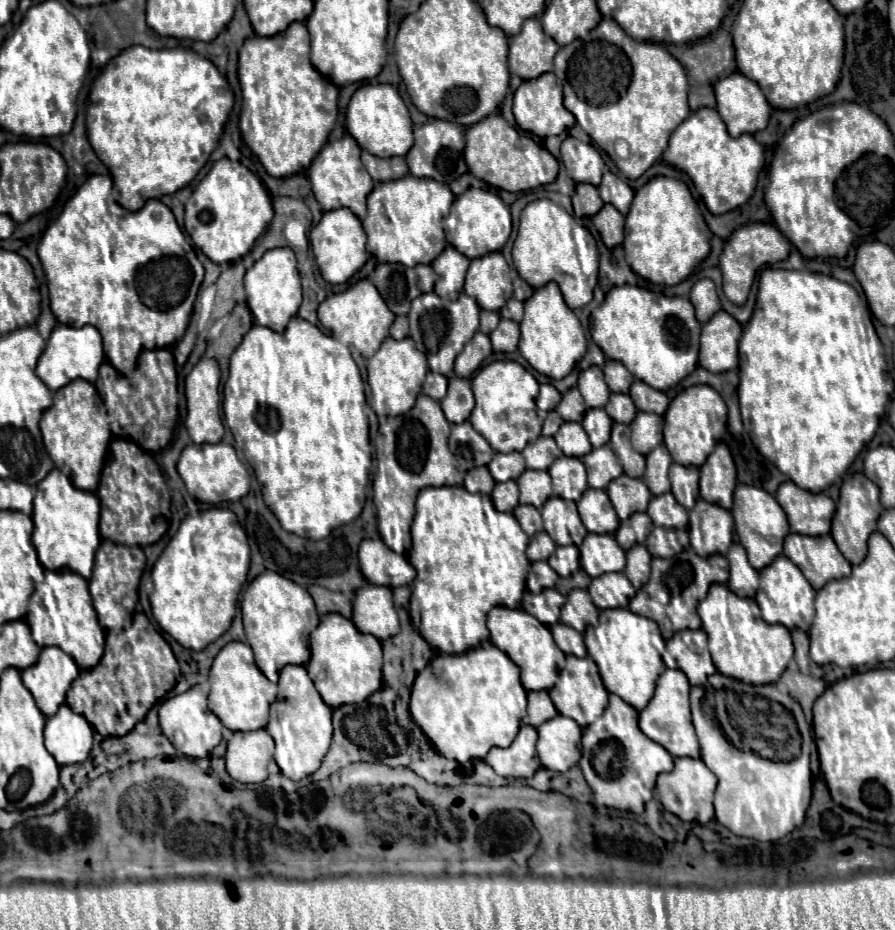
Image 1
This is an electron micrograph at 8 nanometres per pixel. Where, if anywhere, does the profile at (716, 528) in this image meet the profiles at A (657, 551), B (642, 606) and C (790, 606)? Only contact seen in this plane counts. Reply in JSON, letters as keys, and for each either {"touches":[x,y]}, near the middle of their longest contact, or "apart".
{"A":{"touches":[688,536]},"B":{"touches":[706,556]},"C":"apart"}

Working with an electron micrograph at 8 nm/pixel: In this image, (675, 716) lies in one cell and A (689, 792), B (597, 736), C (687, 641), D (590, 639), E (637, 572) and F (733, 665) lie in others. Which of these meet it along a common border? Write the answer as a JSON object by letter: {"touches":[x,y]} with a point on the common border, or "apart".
{"A":{"touches":[688,756]},"B":{"touches":[652,739]},"C":{"touches":[683,673]},"D":{"touches":[654,690]},"E":"apart","F":"apart"}

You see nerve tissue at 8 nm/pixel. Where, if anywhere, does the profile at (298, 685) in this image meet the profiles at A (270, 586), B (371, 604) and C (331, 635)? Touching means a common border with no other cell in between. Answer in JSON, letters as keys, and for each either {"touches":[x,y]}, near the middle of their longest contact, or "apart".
{"A":{"touches":[287,665]},"B":"apart","C":{"touches":[316,689]}}

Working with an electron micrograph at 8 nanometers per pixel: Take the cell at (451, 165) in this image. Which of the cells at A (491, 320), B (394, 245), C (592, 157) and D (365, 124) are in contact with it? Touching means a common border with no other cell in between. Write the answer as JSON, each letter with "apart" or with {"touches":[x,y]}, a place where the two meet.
{"A":"apart","B":{"touches":[429,178]},"C":"apart","D":{"touches":[412,141]}}

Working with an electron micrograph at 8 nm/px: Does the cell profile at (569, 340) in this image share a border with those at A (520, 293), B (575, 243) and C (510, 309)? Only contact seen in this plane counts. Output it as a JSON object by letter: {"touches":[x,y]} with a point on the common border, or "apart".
{"A":{"touches":[529,296]},"B":{"touches":[561,293]},"C":{"touches":[523,312]}}

